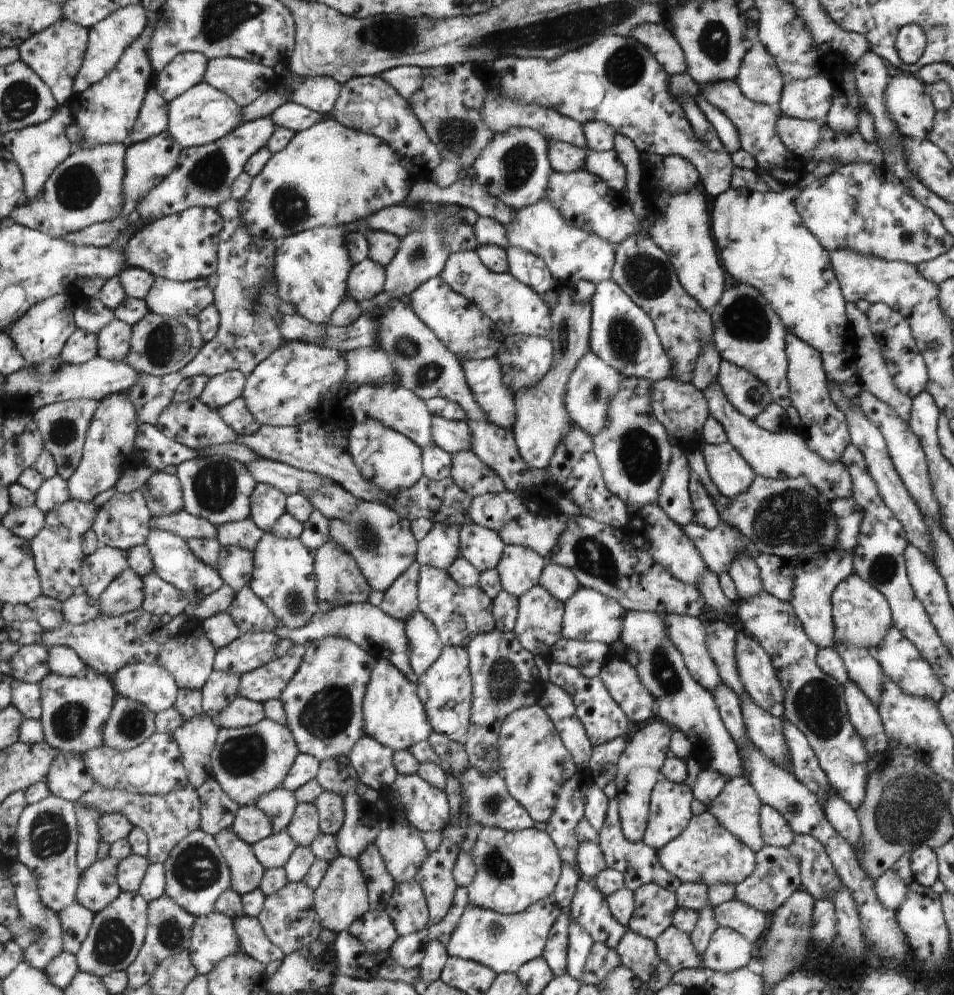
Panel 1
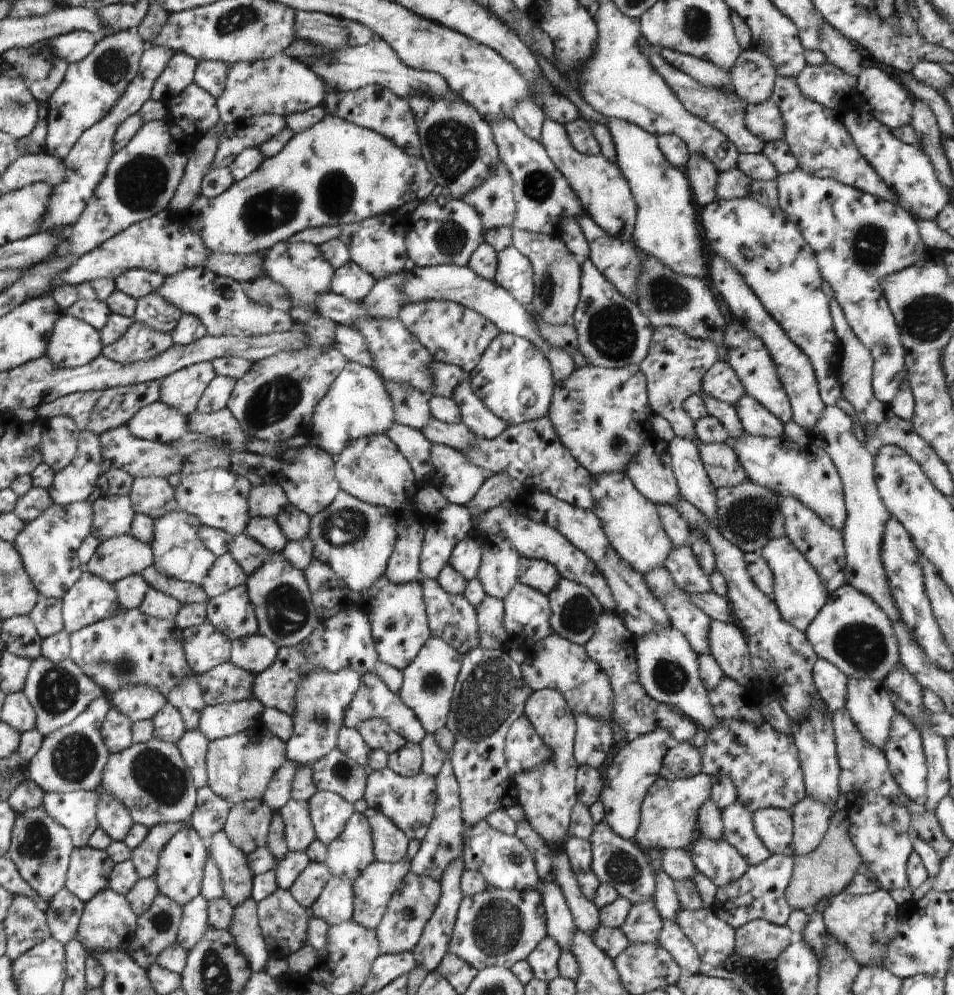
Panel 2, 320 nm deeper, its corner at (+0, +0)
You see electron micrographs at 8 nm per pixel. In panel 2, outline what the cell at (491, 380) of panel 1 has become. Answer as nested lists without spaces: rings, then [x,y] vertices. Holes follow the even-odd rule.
[[[469,378],[455,388],[453,398],[461,409],[461,422],[475,434],[476,438],[493,439],[508,426],[490,412],[477,394],[474,394]]]

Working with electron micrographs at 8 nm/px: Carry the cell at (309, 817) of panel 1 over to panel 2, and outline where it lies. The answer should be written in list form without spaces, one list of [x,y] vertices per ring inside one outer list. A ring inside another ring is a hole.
[[[292,798],[280,810],[285,824],[285,838],[288,850],[305,852],[316,839],[313,824],[310,818],[307,801],[297,801]]]

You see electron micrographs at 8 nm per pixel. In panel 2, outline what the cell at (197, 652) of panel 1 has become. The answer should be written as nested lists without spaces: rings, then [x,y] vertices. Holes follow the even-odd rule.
[[[192,674],[186,677],[179,687],[173,688],[166,698],[180,710],[187,730],[195,731],[199,728],[201,713],[205,708],[204,694],[201,690],[199,677]]]

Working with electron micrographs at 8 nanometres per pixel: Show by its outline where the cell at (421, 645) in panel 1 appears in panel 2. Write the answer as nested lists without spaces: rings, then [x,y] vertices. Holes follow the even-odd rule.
[[[382,576],[372,588],[361,592],[360,609],[372,622],[372,634],[381,661],[398,670],[403,671],[430,638],[422,588],[417,579],[398,584]]]

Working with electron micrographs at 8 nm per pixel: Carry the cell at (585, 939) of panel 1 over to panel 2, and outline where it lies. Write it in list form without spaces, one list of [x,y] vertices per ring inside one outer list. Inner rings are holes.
[[[541,881],[536,890],[543,898],[549,937],[558,943],[562,951],[568,951],[571,945],[571,938],[576,934],[577,926],[569,906],[566,904],[563,892],[554,881]]]

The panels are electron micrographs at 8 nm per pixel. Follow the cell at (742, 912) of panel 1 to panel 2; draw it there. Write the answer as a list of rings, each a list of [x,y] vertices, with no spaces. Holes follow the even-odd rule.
[[[754,919],[736,929],[736,951],[758,962],[770,962],[777,960],[793,944],[795,937],[787,924]]]

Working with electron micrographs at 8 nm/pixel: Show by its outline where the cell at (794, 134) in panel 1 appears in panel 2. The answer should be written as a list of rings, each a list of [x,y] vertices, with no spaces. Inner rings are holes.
[[[772,99],[746,106],[746,124],[758,138],[768,143],[783,140],[785,136],[784,116],[777,103]]]

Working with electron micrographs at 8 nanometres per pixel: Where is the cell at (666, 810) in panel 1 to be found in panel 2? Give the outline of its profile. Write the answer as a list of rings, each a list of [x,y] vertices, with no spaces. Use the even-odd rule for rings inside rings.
[[[702,772],[696,776],[674,779],[658,777],[650,786],[641,804],[641,823],[635,834],[634,842],[644,852],[649,849],[688,848],[694,838],[696,816],[701,806],[712,798],[712,778]]]

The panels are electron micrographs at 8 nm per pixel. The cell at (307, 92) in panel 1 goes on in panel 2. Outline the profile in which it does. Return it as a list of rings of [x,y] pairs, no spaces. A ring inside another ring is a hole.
[[[278,53],[261,61],[238,61],[229,65],[223,93],[215,98],[219,120],[224,124],[261,115],[286,115],[323,105],[328,94],[324,79],[300,60]]]

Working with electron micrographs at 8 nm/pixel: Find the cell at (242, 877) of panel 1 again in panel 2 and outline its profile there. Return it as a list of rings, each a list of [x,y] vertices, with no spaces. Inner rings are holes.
[[[219,830],[207,841],[209,854],[213,857],[222,879],[223,897],[233,906],[251,898],[253,874],[249,860],[242,850]]]

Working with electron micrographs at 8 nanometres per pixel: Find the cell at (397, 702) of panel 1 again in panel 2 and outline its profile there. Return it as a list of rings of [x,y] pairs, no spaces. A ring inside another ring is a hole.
[[[366,673],[362,675],[361,688],[357,690],[356,696],[352,700],[346,712],[344,720],[345,727],[358,728],[360,722],[367,721],[372,717],[383,718],[389,727],[399,734],[408,743],[419,744],[419,742],[427,735],[424,727],[420,724],[418,718],[411,708],[408,708],[401,698],[394,694],[382,679],[374,673]]]

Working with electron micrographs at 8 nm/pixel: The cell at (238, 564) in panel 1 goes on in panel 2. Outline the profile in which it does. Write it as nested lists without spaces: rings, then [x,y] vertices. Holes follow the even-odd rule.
[[[228,552],[217,557],[216,564],[209,570],[208,576],[201,582],[208,598],[224,594],[238,585],[244,585],[247,574]]]

